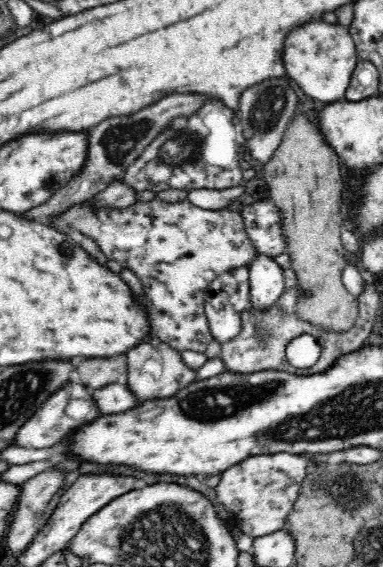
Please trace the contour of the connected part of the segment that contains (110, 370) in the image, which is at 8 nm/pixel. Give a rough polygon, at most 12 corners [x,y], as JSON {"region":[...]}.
{"region":[[127,358],[83,360],[78,380],[91,391],[126,377]]}

